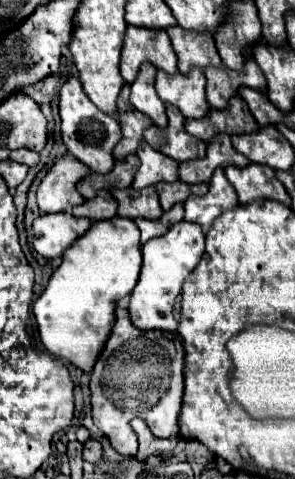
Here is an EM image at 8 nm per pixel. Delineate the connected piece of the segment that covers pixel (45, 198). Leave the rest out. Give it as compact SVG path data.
M60 156L38 186L38 206L42 214L70 212L72 206L84 202L76 190L76 182L88 174L88 166L72 156Z

